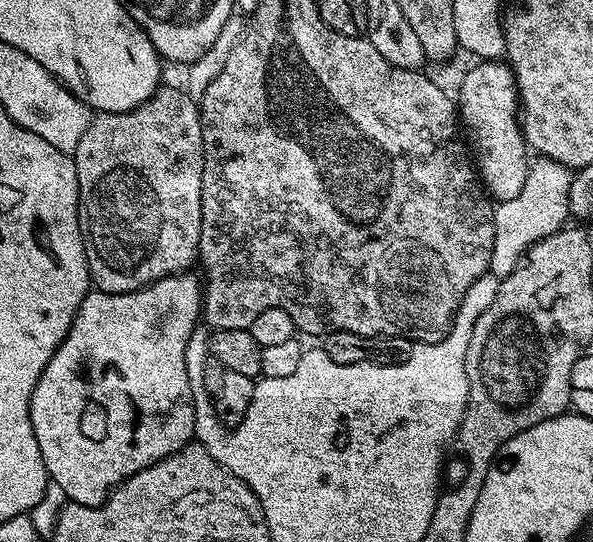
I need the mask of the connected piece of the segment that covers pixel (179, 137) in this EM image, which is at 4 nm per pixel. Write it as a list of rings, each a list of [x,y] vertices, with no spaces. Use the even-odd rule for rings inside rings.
[[[157,88],[157,91],[150,100],[142,103],[138,107],[134,107],[125,113],[96,113],[92,118],[92,122],[86,127],[86,135],[82,135],[82,139],[78,139],[78,147],[74,154],[76,162],[76,170],[78,171],[78,195],[80,196],[80,234],[84,237],[84,250],[88,256],[88,275],[91,284],[102,293],[133,293],[135,289],[142,289],[145,285],[153,285],[155,281],[161,281],[163,277],[170,277],[174,273],[182,273],[191,270],[198,261],[200,252],[200,232],[202,231],[202,171],[204,170],[204,144],[202,143],[202,123],[200,122],[200,111],[197,102],[189,97],[183,88],[180,89],[164,89]]]

